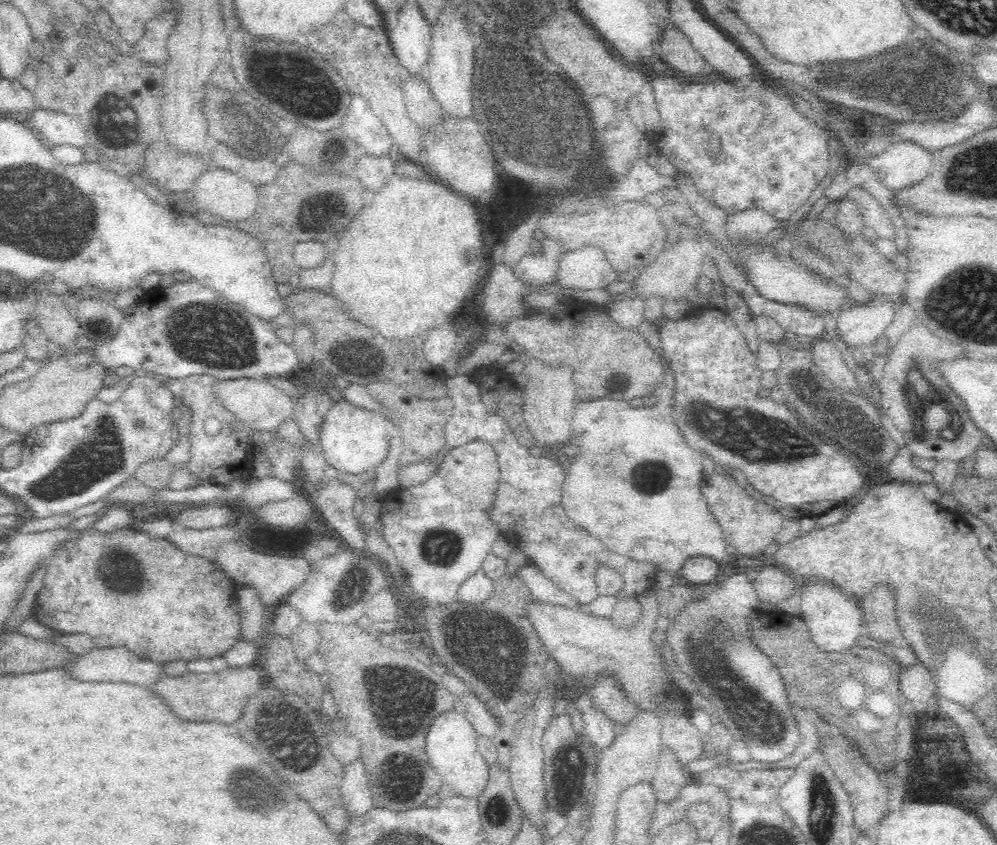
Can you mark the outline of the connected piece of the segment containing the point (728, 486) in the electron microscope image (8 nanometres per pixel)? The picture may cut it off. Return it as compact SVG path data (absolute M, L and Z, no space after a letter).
M706 476L704 478L706 484L702 484L701 488L706 488L710 492L706 492L705 498L708 501L707 506L711 509L712 515L720 524L722 533L724 533L725 541L730 551L734 551L739 557L748 560L759 553L769 544L774 543L774 536L778 534L778 530L782 528L782 518L776 514L776 510L772 510L770 506L756 502L752 498L748 498L734 480L724 476Z

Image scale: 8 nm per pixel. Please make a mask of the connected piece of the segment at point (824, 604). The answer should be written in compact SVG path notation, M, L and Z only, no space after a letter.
M799 580L800 599L802 602L799 606L799 614L797 620L806 622L812 640L818 644L818 648L828 650L828 652L836 652L836 650L844 650L848 646L854 644L854 640L860 634L860 608L854 600L850 600L846 594L842 594L840 590L822 584L822 582L804 582Z

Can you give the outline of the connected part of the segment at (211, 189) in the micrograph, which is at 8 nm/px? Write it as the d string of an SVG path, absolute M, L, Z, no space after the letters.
M212 168L202 172L192 186L192 198L200 210L224 220L246 220L256 208L258 194L252 184L234 172Z

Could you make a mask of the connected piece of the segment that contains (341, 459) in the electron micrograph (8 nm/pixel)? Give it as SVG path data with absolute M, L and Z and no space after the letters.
M342 398L341 401L334 402L324 416L317 437L317 458L340 472L348 472L348 474L366 472L370 468L376 468L384 460L388 452L390 430L392 428L388 428L388 422L382 416L360 410Z

